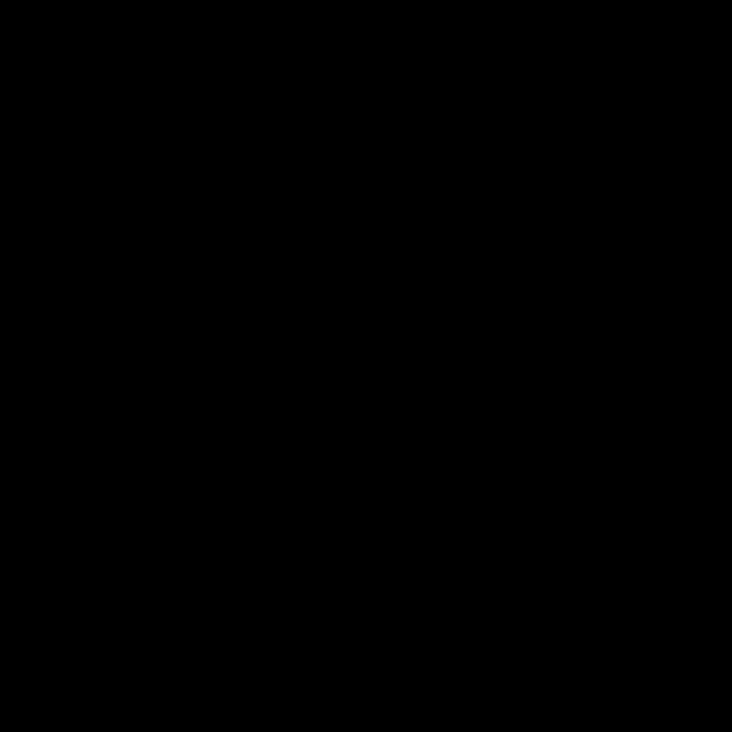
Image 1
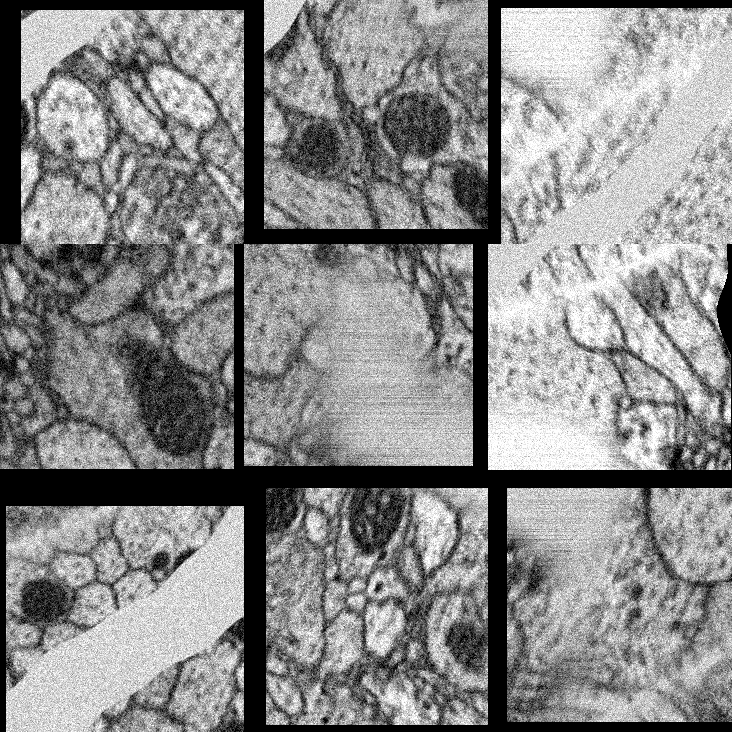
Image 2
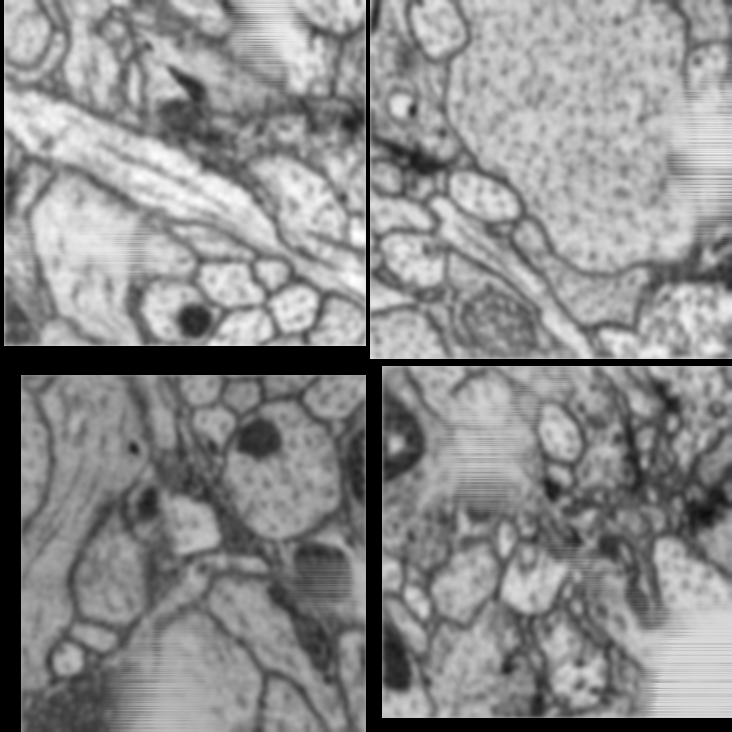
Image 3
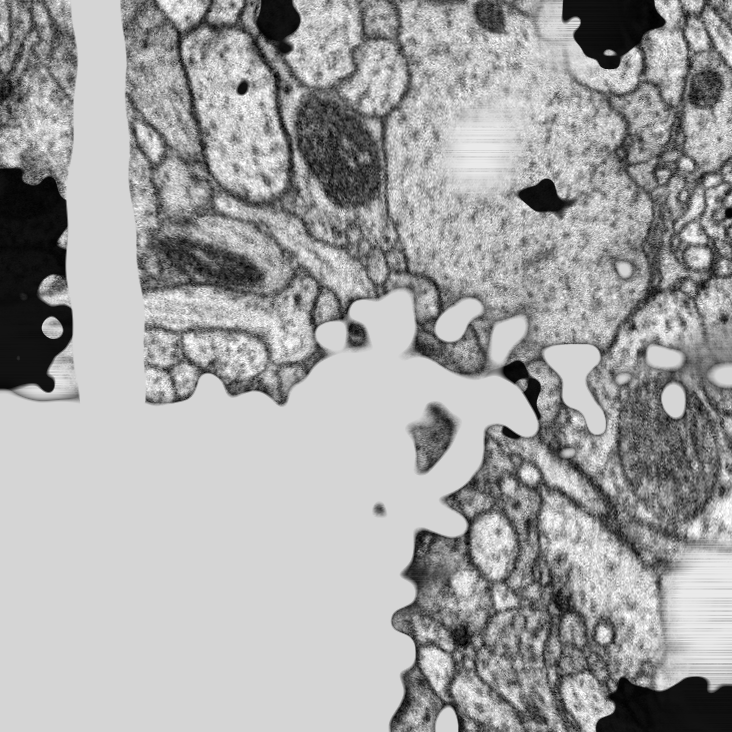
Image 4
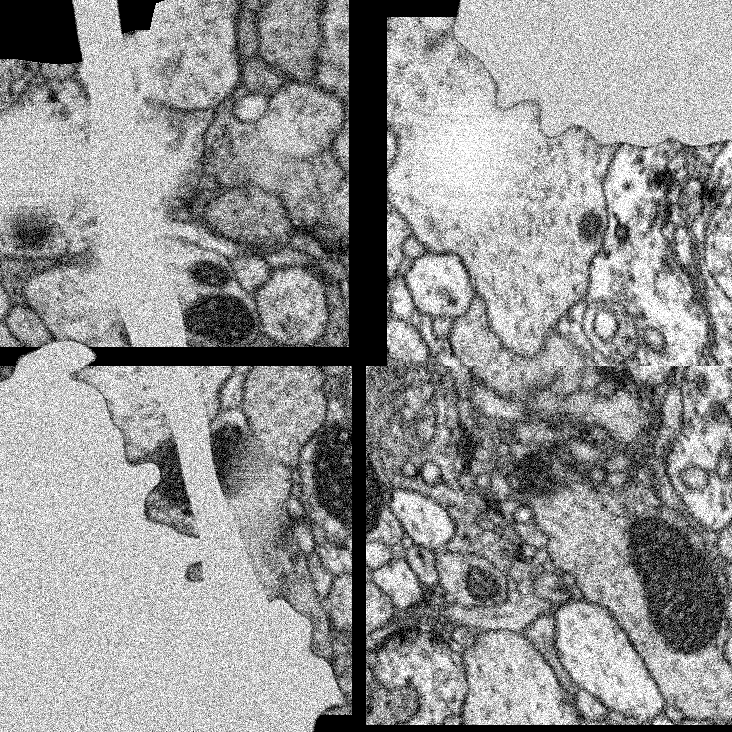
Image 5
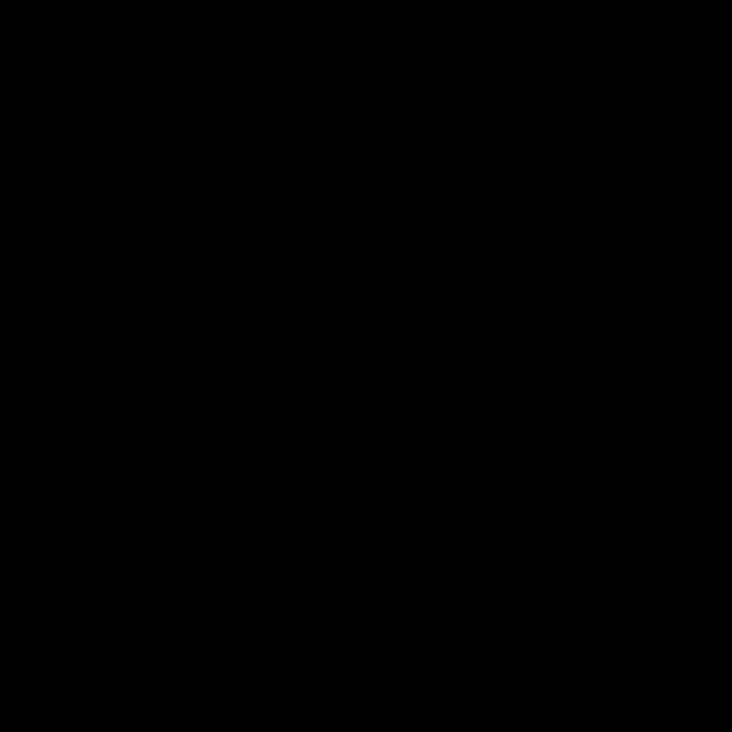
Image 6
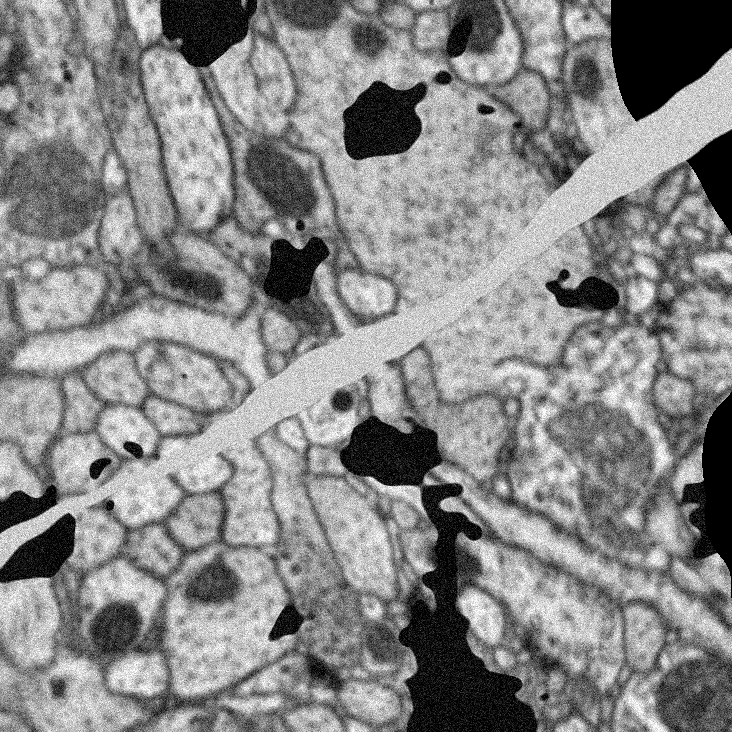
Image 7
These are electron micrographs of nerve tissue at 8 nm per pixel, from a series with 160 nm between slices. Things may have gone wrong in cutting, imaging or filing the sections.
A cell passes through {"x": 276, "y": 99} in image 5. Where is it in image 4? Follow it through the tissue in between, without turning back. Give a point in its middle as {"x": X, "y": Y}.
{"x": 379, "y": 84}

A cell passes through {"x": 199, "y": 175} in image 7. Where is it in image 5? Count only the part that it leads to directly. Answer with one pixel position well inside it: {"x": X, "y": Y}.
{"x": 179, "y": 34}

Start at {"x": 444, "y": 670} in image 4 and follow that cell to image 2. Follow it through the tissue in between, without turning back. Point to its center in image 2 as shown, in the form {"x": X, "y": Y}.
{"x": 386, "y": 626}

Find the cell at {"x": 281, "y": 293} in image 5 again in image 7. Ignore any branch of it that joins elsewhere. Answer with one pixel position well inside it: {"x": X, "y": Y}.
{"x": 331, "y": 414}

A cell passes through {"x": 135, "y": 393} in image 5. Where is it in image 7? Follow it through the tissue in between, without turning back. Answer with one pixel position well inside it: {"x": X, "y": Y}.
{"x": 254, "y": 523}

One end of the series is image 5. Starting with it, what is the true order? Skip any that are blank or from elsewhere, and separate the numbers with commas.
5, 2, 3, 4, 7

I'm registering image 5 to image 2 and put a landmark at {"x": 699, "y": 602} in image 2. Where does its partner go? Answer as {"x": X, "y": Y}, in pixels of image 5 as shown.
{"x": 199, "y": 129}

